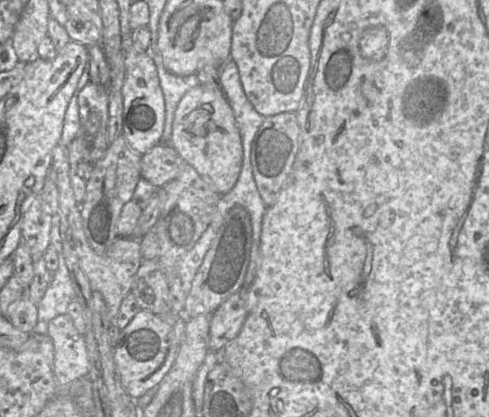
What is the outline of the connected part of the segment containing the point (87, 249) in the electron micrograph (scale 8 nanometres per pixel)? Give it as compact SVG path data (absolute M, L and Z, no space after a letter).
M57 145L53 148L52 161L48 175L58 188L59 213L62 214L67 221L67 240L79 258L80 266L89 280L91 289L101 293L111 323L119 311L123 298L131 293L134 276L143 261L140 239L117 238L105 254L97 254L89 245L84 233L81 212L74 197L74 191L69 176L67 150L65 153L64 146Z

